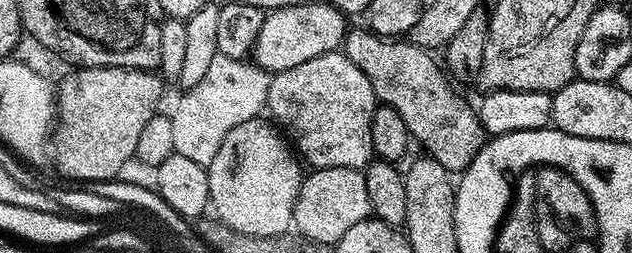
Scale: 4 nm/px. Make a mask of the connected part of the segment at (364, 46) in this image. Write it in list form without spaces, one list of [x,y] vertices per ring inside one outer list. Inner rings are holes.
[[[351,28],[344,42],[344,52],[372,83],[375,98],[390,105],[404,119],[411,138],[423,145],[425,152],[452,175],[461,174],[482,150],[488,134],[478,118],[478,110],[450,90],[451,82],[443,66],[434,62],[435,54],[421,49],[408,39],[378,37],[369,28]],[[450,84],[450,85],[449,85]]]

